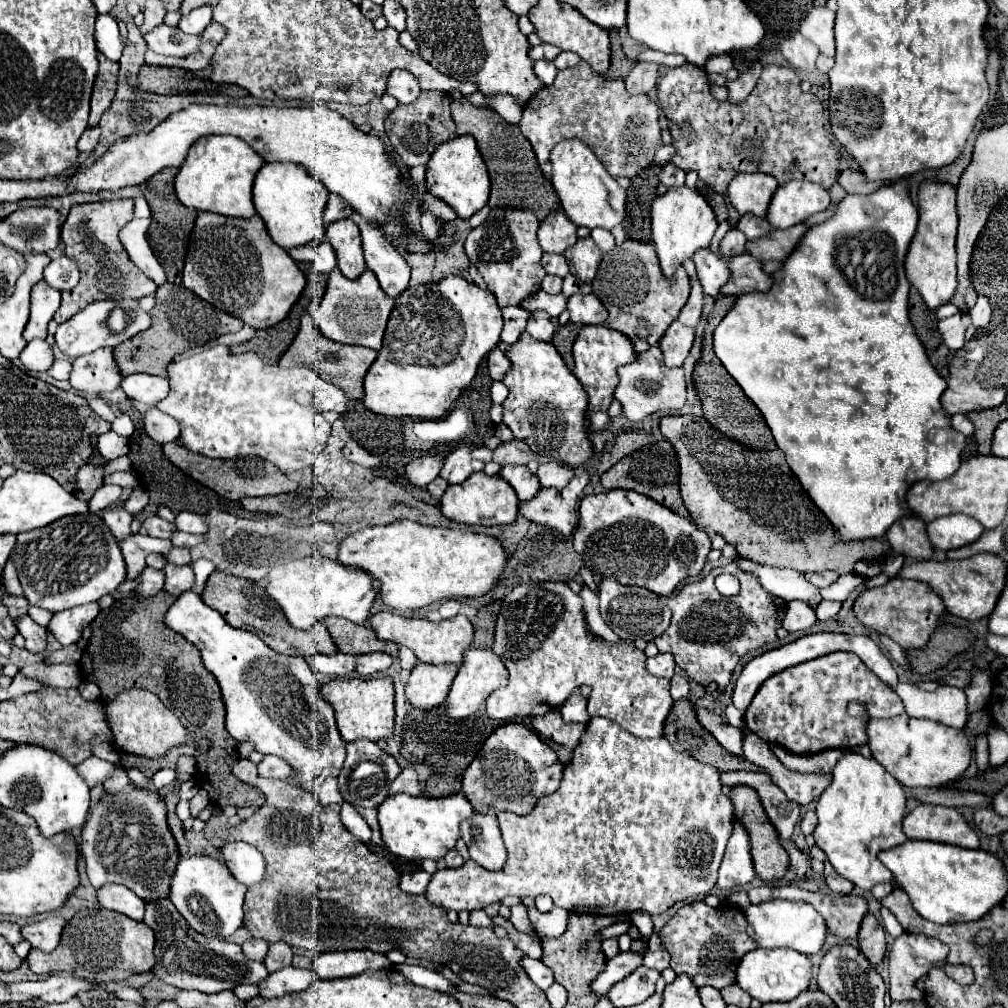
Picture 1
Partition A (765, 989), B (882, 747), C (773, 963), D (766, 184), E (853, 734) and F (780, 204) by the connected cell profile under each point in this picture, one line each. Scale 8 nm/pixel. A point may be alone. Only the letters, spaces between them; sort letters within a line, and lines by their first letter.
A C
B
D
E
F

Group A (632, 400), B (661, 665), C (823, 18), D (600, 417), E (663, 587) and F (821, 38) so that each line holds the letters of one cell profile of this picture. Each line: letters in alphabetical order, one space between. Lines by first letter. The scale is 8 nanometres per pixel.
A
B
C F
D
E

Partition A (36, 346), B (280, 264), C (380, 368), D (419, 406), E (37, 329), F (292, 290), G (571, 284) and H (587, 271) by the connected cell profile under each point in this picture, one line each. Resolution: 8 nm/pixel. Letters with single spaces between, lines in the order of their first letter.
A
B F
C D
E
G
H

